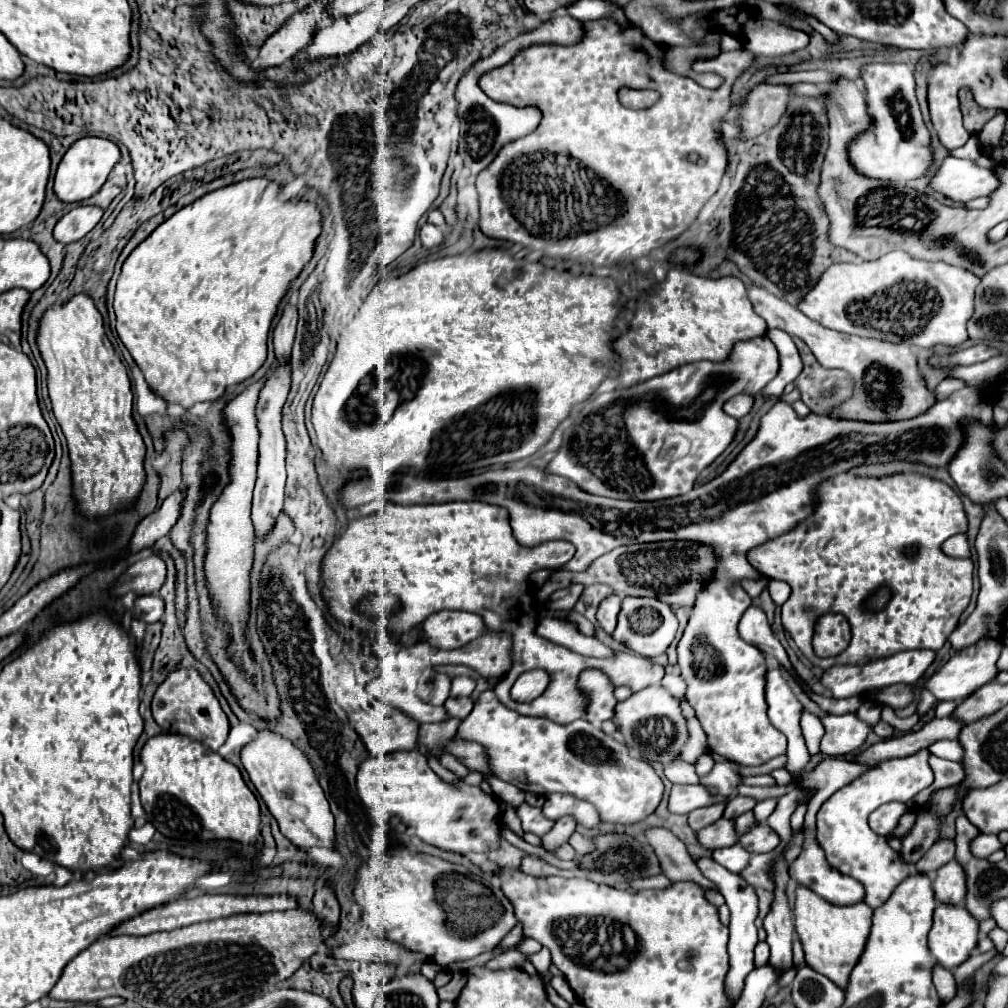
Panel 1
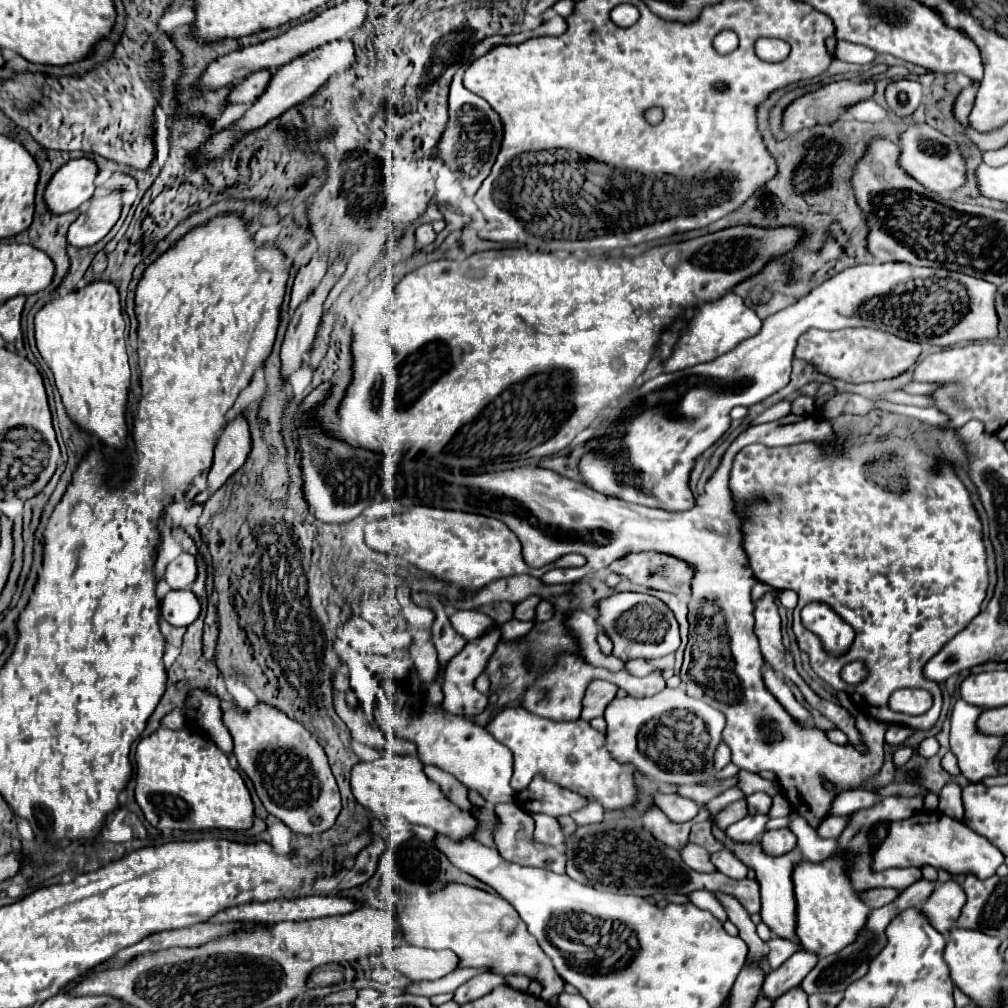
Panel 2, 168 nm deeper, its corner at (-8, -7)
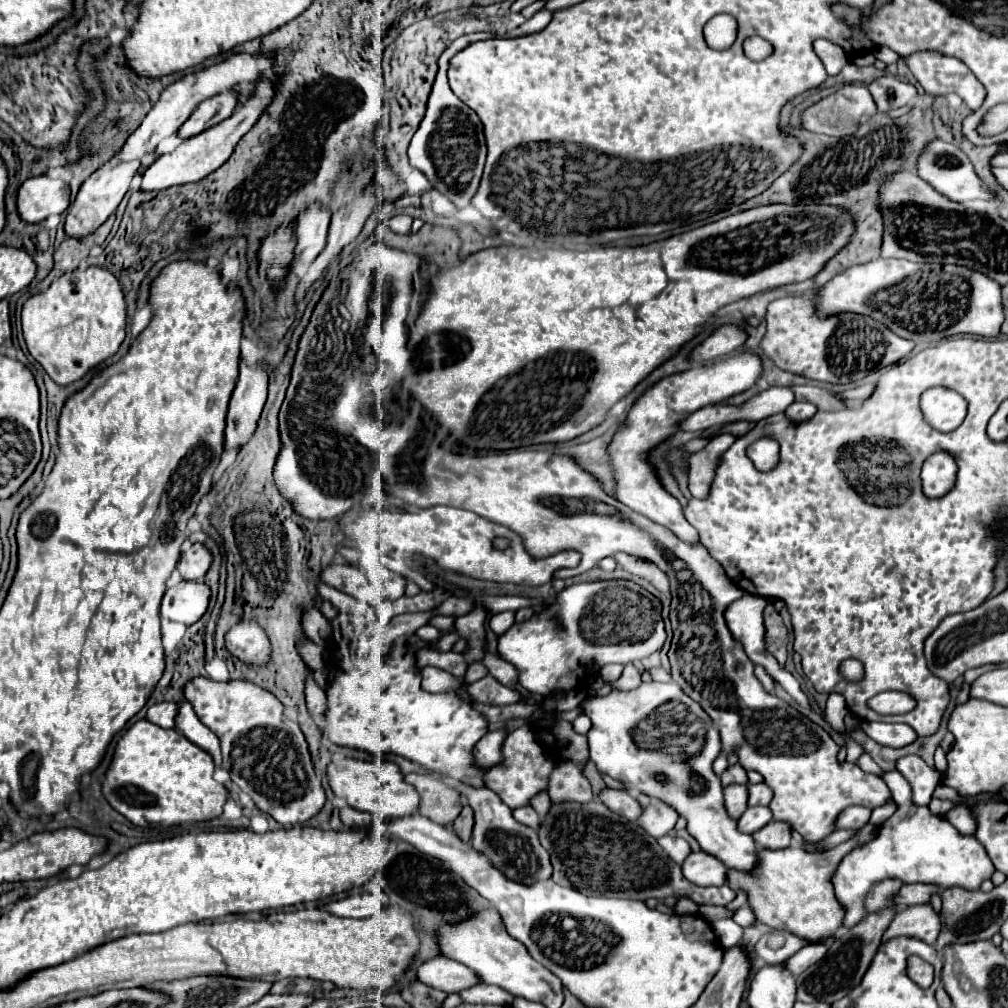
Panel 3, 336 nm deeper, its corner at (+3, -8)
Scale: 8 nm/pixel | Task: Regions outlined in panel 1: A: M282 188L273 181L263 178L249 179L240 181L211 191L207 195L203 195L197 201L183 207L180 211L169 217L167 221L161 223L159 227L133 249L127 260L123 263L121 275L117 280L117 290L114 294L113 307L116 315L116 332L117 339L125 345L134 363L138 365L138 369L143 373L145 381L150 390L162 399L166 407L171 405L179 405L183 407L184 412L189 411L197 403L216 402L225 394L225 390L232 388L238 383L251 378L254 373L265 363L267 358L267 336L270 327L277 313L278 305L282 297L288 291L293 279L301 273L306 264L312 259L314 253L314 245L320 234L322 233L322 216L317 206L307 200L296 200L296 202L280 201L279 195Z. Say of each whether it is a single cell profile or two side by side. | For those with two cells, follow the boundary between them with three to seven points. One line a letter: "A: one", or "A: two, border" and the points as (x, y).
A: one

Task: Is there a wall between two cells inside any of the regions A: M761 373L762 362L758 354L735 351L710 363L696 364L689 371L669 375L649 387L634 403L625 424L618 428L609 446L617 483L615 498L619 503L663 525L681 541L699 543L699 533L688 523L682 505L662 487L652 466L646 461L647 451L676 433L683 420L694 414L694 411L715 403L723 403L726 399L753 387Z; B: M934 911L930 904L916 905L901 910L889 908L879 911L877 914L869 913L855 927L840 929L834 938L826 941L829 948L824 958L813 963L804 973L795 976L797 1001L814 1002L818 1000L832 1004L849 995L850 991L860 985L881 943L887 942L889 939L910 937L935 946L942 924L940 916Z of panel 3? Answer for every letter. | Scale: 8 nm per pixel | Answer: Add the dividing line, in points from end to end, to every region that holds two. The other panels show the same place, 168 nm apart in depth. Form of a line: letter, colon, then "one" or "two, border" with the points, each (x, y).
A: one
B: two, border (896, 910), (890, 924), (882, 935), (881, 942)

